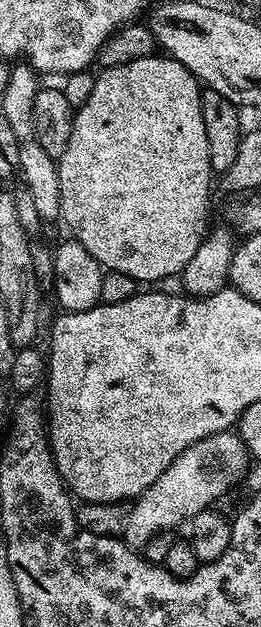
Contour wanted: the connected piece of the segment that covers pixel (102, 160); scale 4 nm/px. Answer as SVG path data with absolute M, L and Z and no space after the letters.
M156 53L149 57L141 57L129 61L125 65L108 67L98 72L93 93L89 93L89 101L81 105L75 112L73 133L69 133L69 145L65 145L65 153L57 161L59 165L59 180L61 181L61 209L62 222L67 222L70 234L107 271L125 273L143 285L155 285L158 279L177 277L189 265L193 253L197 253L197 245L201 245L203 236L209 230L207 210L211 207L211 178L213 172L209 161L209 137L205 133L205 121L201 118L201 84L185 65L163 53Z

